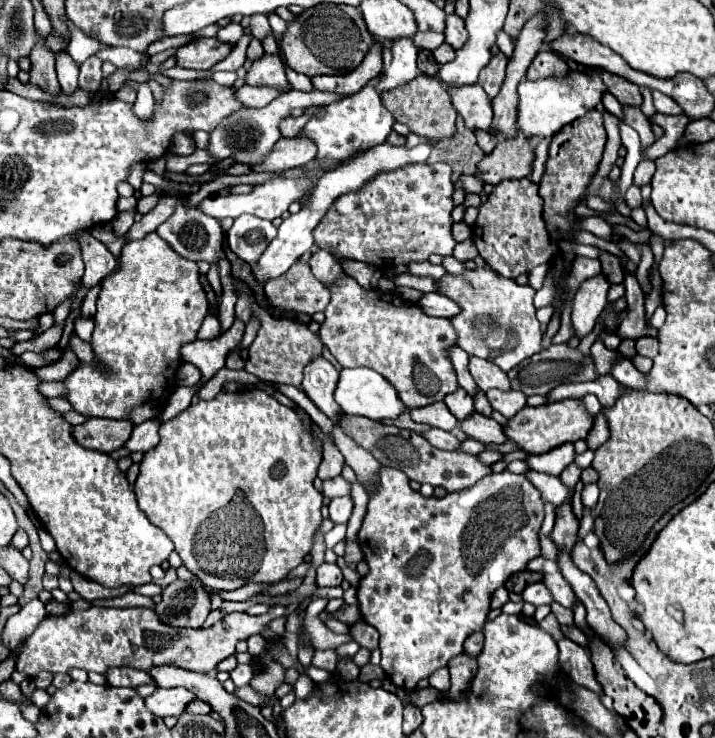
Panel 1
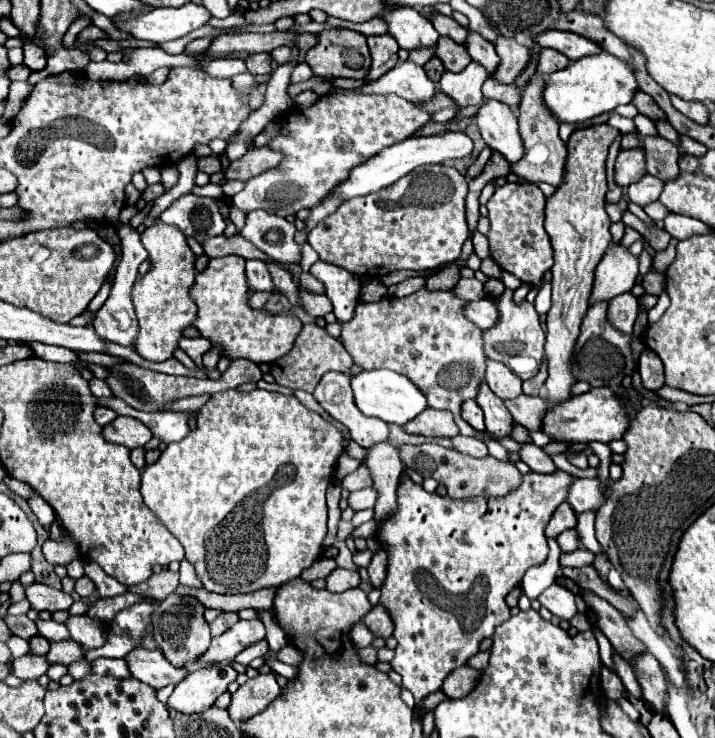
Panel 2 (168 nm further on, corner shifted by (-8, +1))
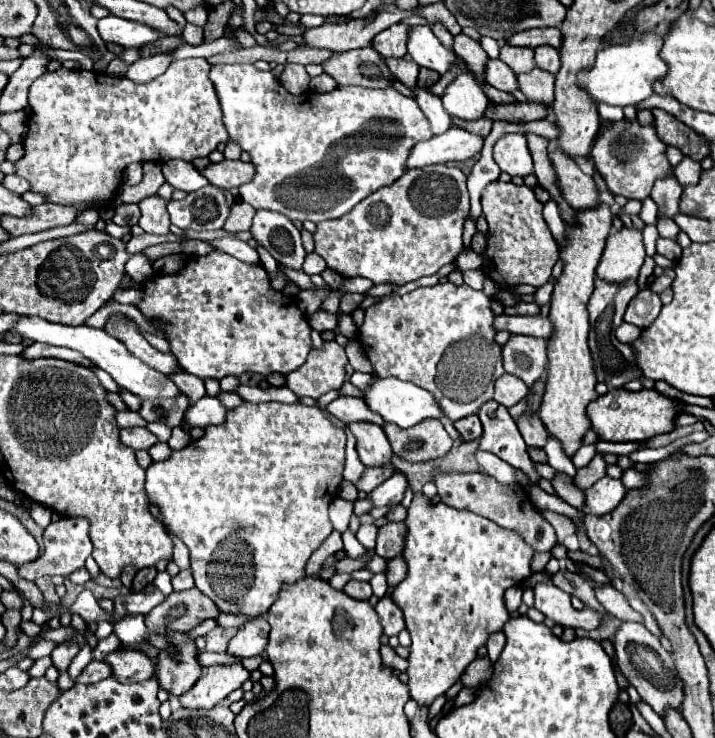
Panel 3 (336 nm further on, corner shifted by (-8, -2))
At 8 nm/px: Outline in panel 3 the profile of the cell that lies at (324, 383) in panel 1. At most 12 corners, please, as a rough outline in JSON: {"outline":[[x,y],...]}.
{"outline":[[352,422],[364,466],[382,466],[392,448],[380,424]]}

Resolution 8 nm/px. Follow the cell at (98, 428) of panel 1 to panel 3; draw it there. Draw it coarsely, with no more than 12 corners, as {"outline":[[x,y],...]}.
{"outline":[[122,428],[120,440],[132,450],[158,442],[146,428]]}

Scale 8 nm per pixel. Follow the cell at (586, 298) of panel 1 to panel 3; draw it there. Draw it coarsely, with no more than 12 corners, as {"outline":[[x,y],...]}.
{"outline":[[638,230],[606,240],[596,276],[608,284],[636,280],[644,264]]}

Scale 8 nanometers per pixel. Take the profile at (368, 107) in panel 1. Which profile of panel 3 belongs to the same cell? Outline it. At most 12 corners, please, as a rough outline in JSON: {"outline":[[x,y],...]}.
{"outline":[[216,64],[240,198],[332,220],[432,138],[394,88],[290,94]]}

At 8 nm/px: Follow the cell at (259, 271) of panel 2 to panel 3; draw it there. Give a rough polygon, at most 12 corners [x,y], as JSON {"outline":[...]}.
{"outline":[[236,238],[212,240],[222,252],[246,262],[260,264],[258,252]]}

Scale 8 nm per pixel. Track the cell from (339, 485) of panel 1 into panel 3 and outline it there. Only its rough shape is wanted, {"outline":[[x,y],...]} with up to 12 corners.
{"outline":[[366,468],[356,482],[360,492],[372,492],[394,474],[392,468]]}

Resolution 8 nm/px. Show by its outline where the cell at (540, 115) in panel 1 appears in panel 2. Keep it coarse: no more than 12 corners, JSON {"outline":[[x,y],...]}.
{"outline":[[602,51],[552,73],[544,101],[578,123],[630,103],[638,81]]}

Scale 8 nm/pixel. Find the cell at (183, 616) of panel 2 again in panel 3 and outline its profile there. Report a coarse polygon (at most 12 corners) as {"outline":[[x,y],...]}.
{"outline":[[190,632],[150,636],[158,680],[172,696],[202,676]]}

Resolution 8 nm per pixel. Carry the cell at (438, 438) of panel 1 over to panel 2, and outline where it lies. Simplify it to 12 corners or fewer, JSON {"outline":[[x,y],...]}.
{"outline":[[456,435],[452,445],[470,457],[486,457],[486,443]]}

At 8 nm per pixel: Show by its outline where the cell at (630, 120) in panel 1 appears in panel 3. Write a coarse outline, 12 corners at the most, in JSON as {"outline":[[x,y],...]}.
{"outline":[[672,174],[656,180],[650,196],[658,214],[678,214],[682,186]]}

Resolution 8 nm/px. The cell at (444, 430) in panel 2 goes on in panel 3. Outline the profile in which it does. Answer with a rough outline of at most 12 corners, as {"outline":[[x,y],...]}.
{"outline":[[440,420],[408,430],[384,424],[392,450],[410,462],[444,456],[454,444]]}

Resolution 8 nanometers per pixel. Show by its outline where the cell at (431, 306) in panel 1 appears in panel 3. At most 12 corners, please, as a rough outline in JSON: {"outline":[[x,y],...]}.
{"outline":[[494,316],[494,328],[550,338],[548,316]]}

